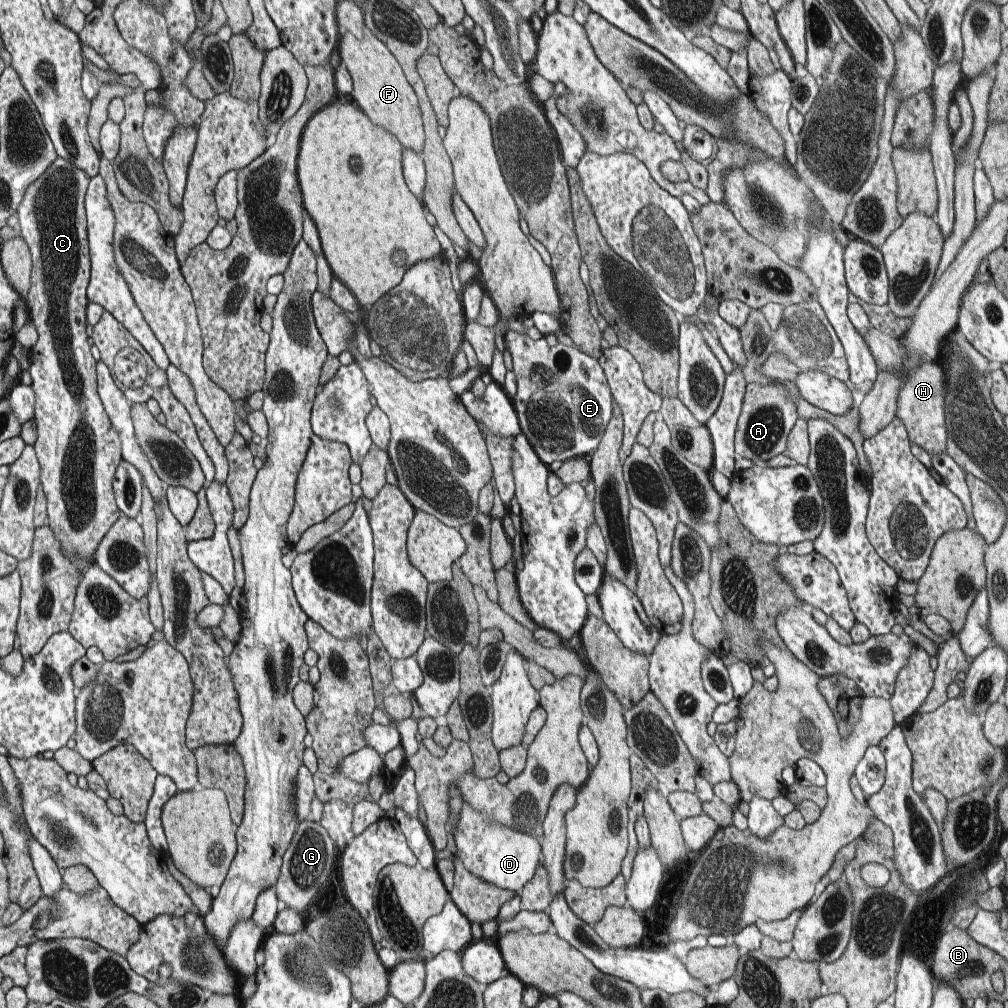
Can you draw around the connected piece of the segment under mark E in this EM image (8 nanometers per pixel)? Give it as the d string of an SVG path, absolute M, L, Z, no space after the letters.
M511 329L505 334L505 346L512 356L516 375L517 393L512 401L521 432L531 441L538 456L548 467L554 460L564 462L574 457L588 458L598 448L613 411L613 396L601 364L595 356L583 353L576 346L558 343L551 347L544 337L533 340L528 334Z

